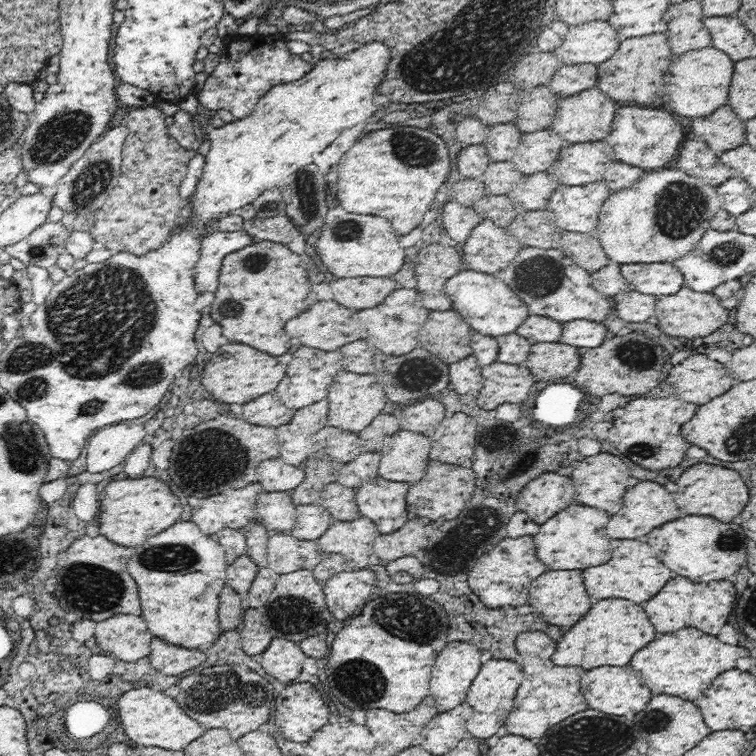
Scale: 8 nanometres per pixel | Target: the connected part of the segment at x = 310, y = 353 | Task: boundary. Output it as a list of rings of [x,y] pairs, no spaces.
[[[300,348],[292,356],[288,364],[288,372],[284,380],[278,383],[274,393],[280,396],[280,400],[286,404],[287,408],[294,411],[311,406],[314,402],[327,398],[331,382],[344,362],[345,357],[340,350],[323,351],[314,350],[314,348]]]

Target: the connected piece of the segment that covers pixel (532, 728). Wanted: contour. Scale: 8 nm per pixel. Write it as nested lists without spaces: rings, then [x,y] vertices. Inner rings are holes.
[[[542,631],[523,632],[516,637],[515,647],[518,662],[524,668],[524,678],[513,700],[514,710],[506,718],[506,730],[510,734],[524,738],[542,738],[548,728],[556,726],[568,716],[589,709],[580,688],[580,678],[584,672],[578,666],[558,668],[551,659],[556,646],[556,641],[548,638]]]

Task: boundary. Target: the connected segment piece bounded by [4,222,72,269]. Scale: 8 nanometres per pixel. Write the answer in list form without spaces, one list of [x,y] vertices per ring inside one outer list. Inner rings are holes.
[[[61,222],[44,223],[33,230],[24,240],[7,246],[5,252],[16,260],[20,260],[28,268],[47,269],[57,264],[58,256],[66,253],[66,238],[71,229],[66,229]]]

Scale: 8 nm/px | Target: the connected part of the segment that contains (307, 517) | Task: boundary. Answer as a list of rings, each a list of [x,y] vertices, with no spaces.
[[[320,503],[298,505],[295,524],[289,533],[298,540],[316,541],[331,523],[330,513]]]

